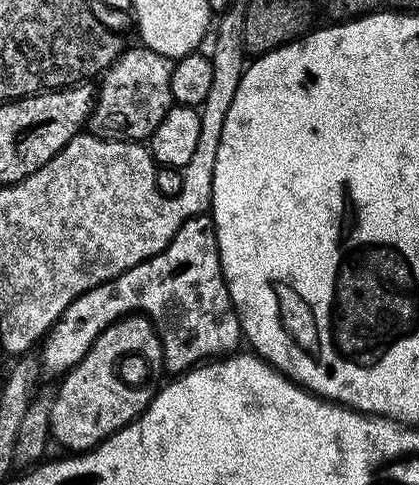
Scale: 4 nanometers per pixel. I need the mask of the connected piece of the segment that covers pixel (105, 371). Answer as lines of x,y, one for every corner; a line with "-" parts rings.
142,315
123,317
117,323
105,327
101,335
89,347
85,359
77,363
68,373
62,374
59,390
53,393
51,402
51,440
57,446
64,445
64,450
78,455
88,449
95,449
109,435
121,431
130,421
137,421
149,403
155,398
164,380
163,348
161,339
155,330
155,324

